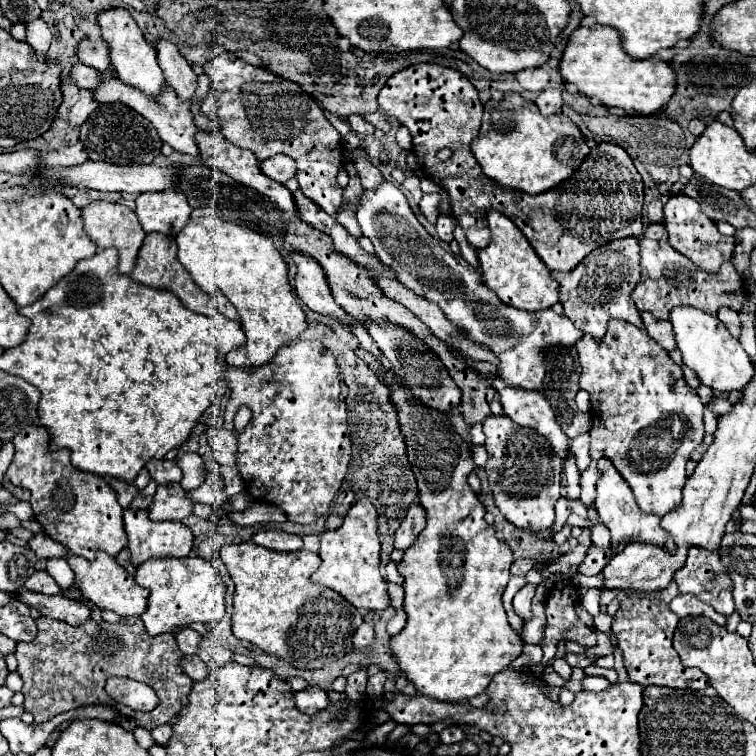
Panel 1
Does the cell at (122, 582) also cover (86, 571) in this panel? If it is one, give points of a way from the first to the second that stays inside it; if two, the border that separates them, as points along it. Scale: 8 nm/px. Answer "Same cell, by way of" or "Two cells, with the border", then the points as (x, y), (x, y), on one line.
Same cell, by way of (105, 576)

